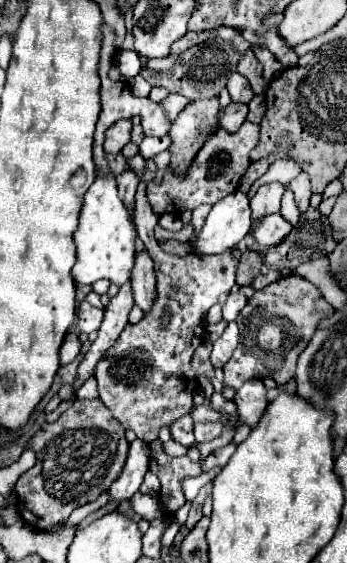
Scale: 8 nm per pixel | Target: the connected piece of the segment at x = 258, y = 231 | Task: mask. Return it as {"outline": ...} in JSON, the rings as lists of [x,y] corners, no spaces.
{"outline":[[[268,215],[252,227],[254,239],[262,247],[274,247],[286,239],[292,231],[292,225],[282,215]]]}

